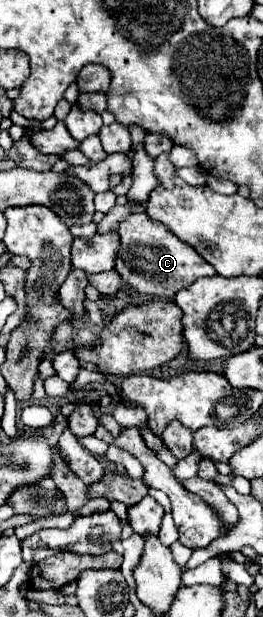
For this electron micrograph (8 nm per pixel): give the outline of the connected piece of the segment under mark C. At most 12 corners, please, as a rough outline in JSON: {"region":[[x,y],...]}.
{"region":[[145,213],[119,227],[115,269],[137,293],[173,299],[217,275]]}

